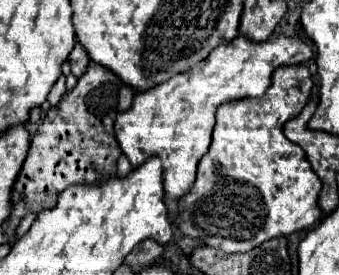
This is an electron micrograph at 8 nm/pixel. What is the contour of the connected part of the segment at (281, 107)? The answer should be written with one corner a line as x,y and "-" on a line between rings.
290,65
274,71
272,85
264,93
264,97
220,105
212,131
210,151
198,163
194,187
178,201
180,215
174,219
174,225
184,235
194,237
208,247
222,249
224,253
248,253
268,239
292,235
300,229
310,227
314,221
318,221
318,217
322,217
322,211
318,207
318,193
322,189
322,181
312,171
304,151
292,141
288,141
282,133
284,123
296,117
310,101
314,93
312,89
314,81
308,67

